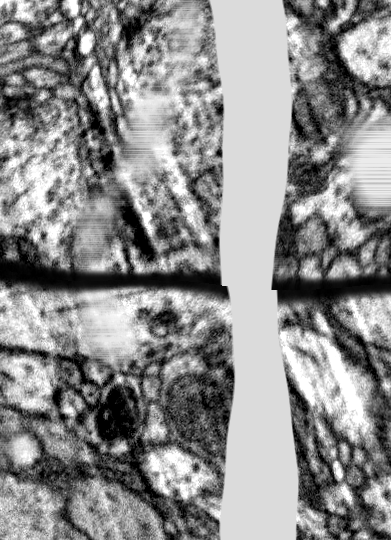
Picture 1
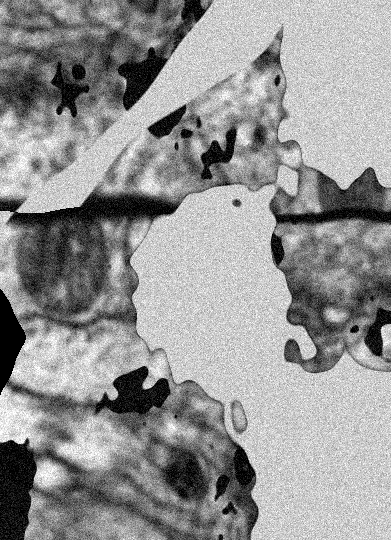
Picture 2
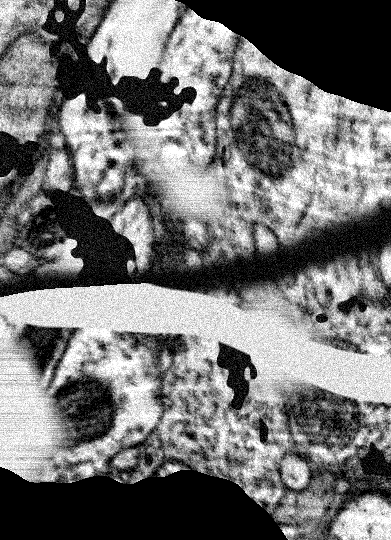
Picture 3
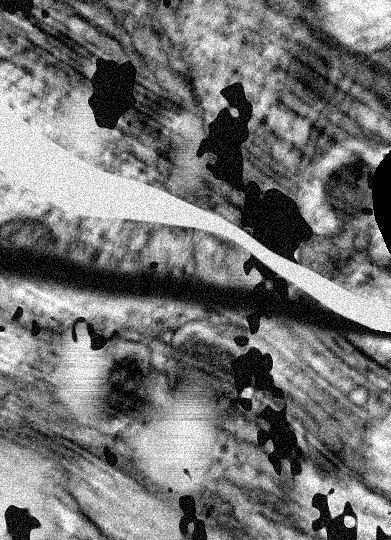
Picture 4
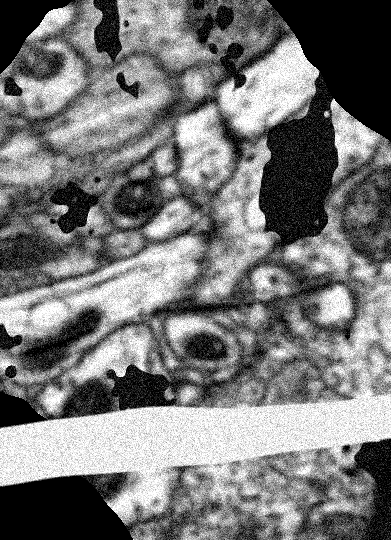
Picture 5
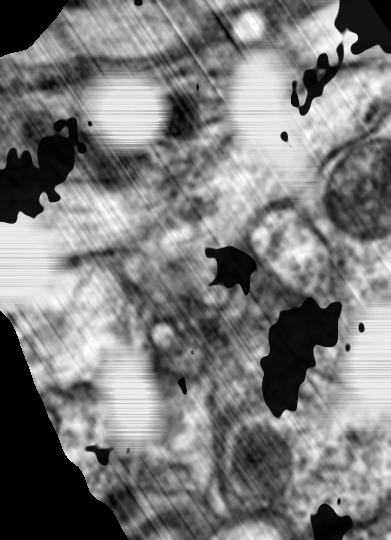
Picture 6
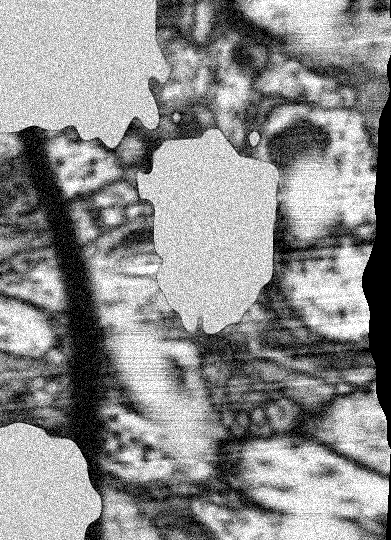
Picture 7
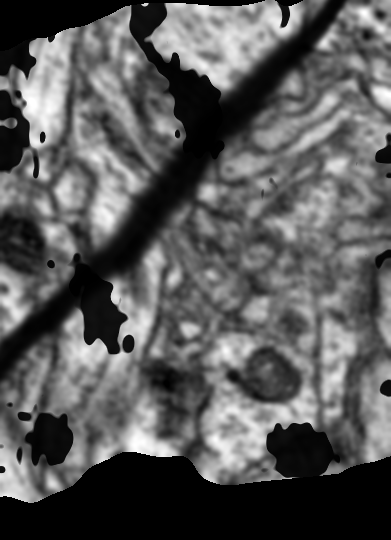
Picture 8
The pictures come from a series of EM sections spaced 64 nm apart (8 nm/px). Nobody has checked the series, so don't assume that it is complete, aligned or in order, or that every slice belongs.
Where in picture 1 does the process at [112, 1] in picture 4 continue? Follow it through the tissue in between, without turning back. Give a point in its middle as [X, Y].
[52, 42]

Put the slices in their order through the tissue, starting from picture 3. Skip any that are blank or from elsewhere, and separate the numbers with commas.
3, 5, 2, 6, 1, 4, 7, 8

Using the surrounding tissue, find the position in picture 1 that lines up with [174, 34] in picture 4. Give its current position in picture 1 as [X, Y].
[121, 92]

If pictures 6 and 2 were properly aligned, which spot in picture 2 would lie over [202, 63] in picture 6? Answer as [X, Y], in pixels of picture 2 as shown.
[130, 494]

